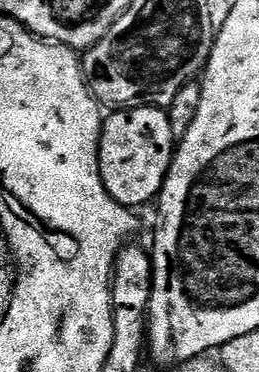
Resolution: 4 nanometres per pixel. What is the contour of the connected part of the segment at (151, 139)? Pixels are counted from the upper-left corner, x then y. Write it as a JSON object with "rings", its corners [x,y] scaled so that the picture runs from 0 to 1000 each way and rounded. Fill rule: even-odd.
{"rings":[[[506,288],[413,306],[378,382],[378,441],[409,516],[452,546],[506,562],[537,562],[575,535],[579,543],[606,538],[676,403],[656,312],[629,290]]]}

